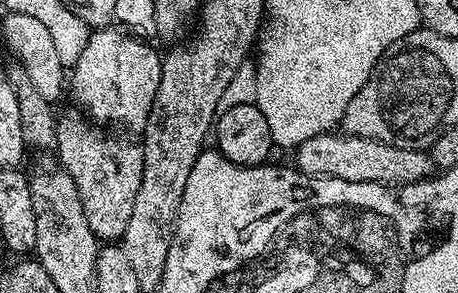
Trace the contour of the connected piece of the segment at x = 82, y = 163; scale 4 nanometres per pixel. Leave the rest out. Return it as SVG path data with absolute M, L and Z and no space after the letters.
M56 120L54 156L58 164L77 183L81 207L93 235L103 243L118 242L125 235L133 212L134 199L141 187L143 151L138 144L106 137L94 124Z

